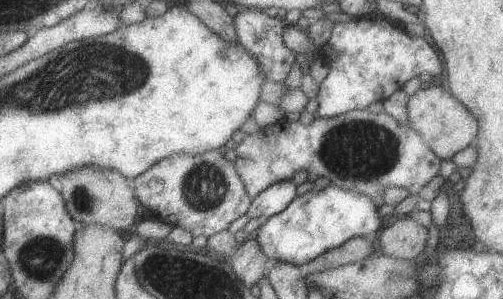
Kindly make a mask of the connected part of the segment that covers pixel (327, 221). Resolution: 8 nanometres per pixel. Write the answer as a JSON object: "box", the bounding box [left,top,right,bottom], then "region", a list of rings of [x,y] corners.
{"box":[254,184,383,266],"region":[[[331,184],[317,193],[297,196],[287,209],[266,219],[254,236],[268,258],[302,266],[348,239],[372,237],[383,223],[380,207],[368,195]]]}

